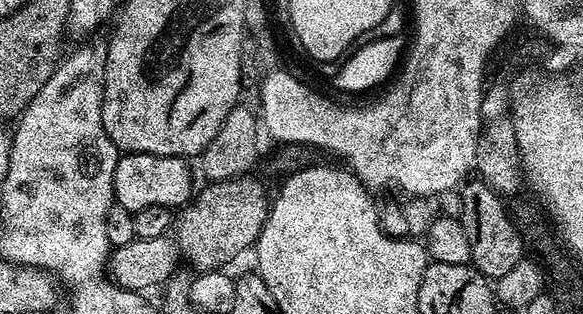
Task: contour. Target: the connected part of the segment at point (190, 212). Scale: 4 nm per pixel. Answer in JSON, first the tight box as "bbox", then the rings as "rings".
{"bbox":[108,177,271,293],"rings":[[[243,177],[219,183],[210,181],[205,185],[207,187],[202,192],[199,190],[189,204],[181,208],[172,229],[165,235],[134,239],[128,245],[111,250],[108,274],[117,287],[146,293],[149,287],[164,284],[177,272],[181,259],[191,263],[195,272],[216,271],[225,268],[225,263],[232,262],[241,251],[249,247],[251,250],[257,244],[271,205],[268,195],[266,199],[265,189],[261,187],[263,184],[257,178]]]}

